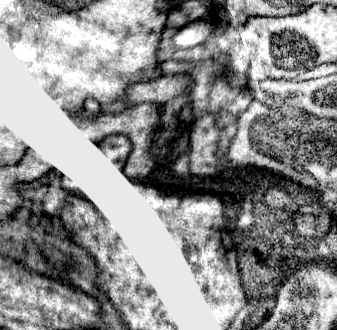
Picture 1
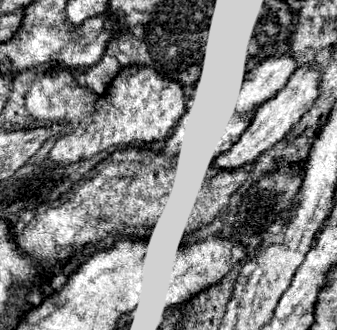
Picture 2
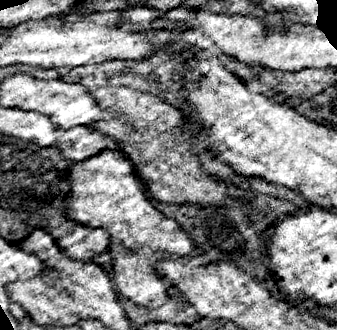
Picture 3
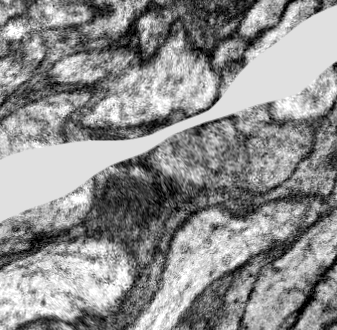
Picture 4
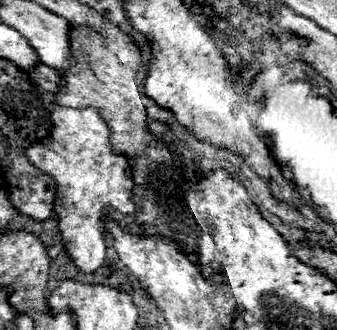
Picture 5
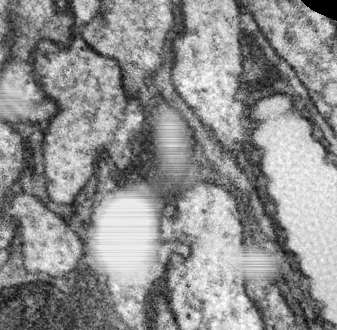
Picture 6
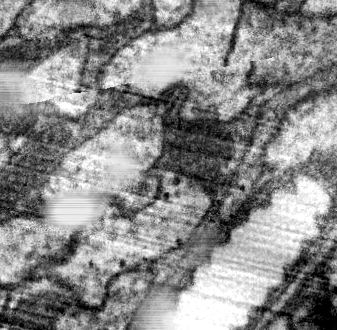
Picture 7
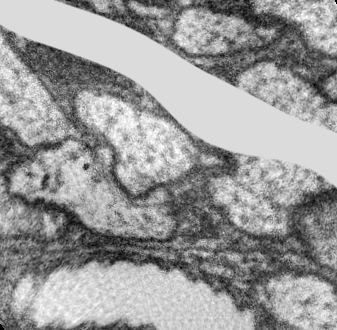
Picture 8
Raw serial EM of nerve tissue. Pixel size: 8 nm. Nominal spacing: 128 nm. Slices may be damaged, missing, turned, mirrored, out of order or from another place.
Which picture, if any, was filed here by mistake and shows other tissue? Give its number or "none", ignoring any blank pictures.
1

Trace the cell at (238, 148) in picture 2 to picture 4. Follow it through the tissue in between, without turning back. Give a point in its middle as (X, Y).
(308, 101)

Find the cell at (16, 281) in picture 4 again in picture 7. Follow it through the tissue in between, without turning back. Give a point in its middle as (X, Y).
(107, 242)

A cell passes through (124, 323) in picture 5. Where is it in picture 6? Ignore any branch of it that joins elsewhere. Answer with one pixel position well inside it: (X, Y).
(50, 247)

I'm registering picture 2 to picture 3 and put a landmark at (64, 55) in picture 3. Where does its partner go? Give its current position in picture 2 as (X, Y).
(332, 123)

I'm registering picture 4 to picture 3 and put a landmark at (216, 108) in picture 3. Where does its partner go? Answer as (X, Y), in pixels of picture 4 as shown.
(209, 256)

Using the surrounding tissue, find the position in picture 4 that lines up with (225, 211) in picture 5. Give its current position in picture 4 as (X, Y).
(133, 274)

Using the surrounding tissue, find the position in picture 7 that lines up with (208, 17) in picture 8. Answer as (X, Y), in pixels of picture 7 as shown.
(57, 70)

